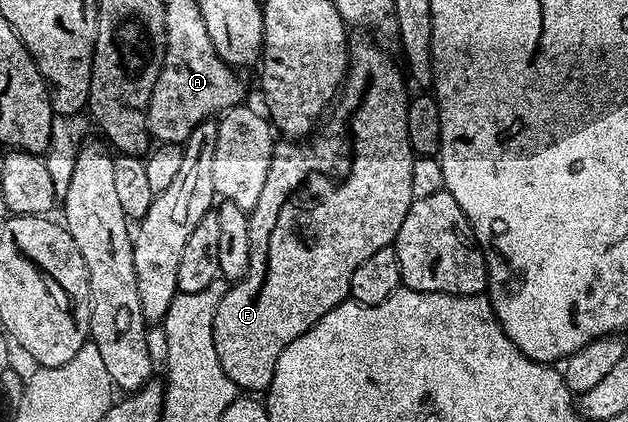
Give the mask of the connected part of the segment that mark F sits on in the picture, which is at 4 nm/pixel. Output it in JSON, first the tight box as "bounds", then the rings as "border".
{"bounds":[212,40,414,394],"border":[[[360,40],[351,45],[348,50],[348,58],[354,58],[354,62],[376,62],[374,64],[374,86],[372,90],[362,90],[362,92],[370,92],[370,94],[360,94],[358,100],[358,108],[352,110],[352,114],[348,116],[348,166],[342,174],[332,174],[330,170],[310,170],[308,174],[304,174],[302,180],[298,180],[296,186],[292,186],[286,196],[280,200],[280,206],[276,210],[276,218],[274,224],[268,232],[268,240],[266,240],[266,256],[264,256],[264,272],[260,278],[260,286],[258,288],[240,288],[236,283],[229,287],[227,294],[218,302],[218,310],[214,314],[214,326],[212,333],[214,334],[214,350],[218,350],[218,362],[222,366],[222,370],[226,370],[226,378],[230,378],[230,382],[236,384],[237,389],[243,390],[248,394],[263,393],[270,386],[270,382],[274,378],[274,366],[278,366],[278,358],[282,358],[282,350],[286,350],[286,346],[290,346],[290,342],[294,342],[294,338],[298,338],[302,334],[306,334],[306,330],[310,330],[317,324],[322,317],[330,314],[330,310],[334,310],[334,306],[338,306],[350,296],[350,278],[354,278],[354,270],[358,270],[358,266],[362,266],[362,262],[366,262],[366,258],[370,258],[370,254],[376,253],[383,248],[391,248],[395,245],[398,230],[402,230],[402,222],[406,219],[406,214],[412,205],[412,191],[410,190],[410,166],[414,159],[414,153],[411,148],[410,138],[407,137],[407,106],[410,99],[410,92],[404,89],[404,80],[406,76],[399,67],[394,71],[382,70],[382,62],[386,62],[389,55],[385,49],[380,49],[378,45],[371,44],[368,40]]]}

